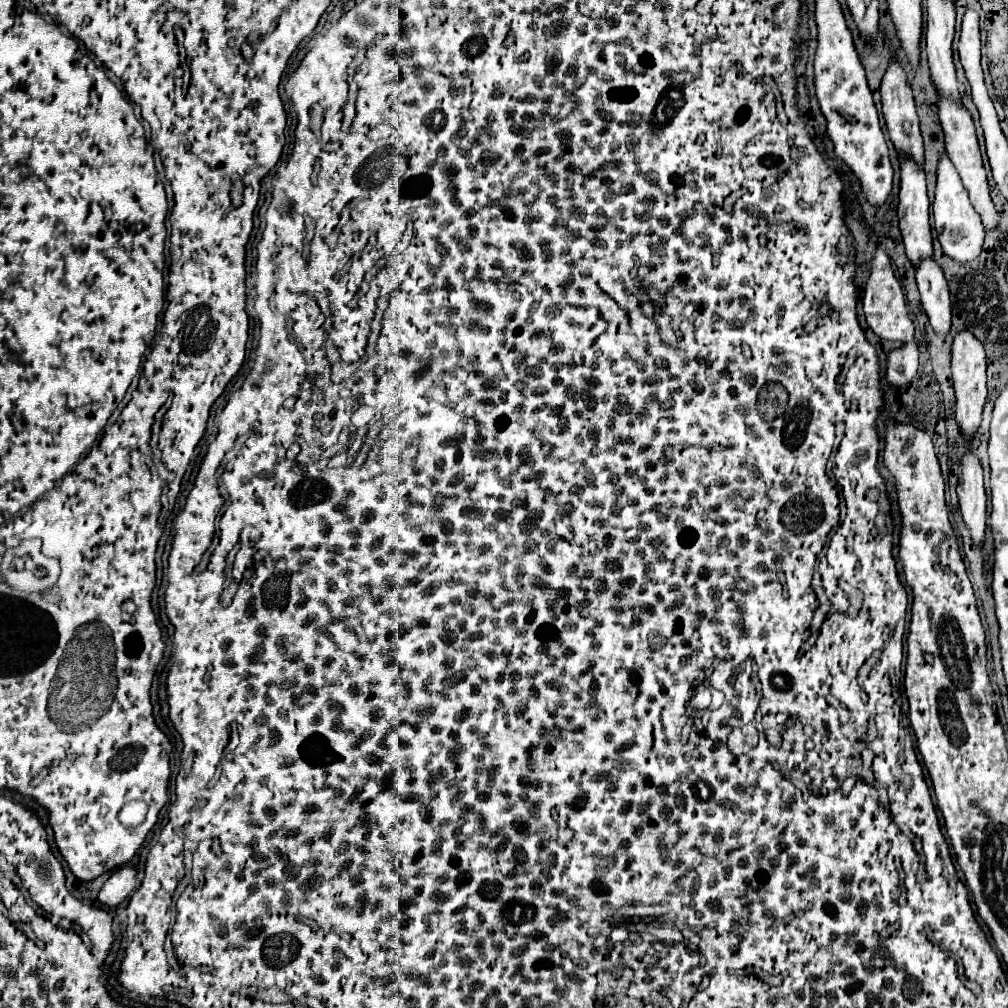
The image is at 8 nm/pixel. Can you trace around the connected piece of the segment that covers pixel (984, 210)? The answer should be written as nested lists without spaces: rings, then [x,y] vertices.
[[[938,92],[938,118],[940,118],[940,126],[942,126],[942,132],[944,132],[944,144],[946,144],[946,154],[950,156],[950,160],[954,162],[968,194],[970,194],[970,200],[976,208],[976,212],[980,214],[982,222],[986,228],[994,228],[998,222],[1000,222],[1000,214],[998,210],[994,208],[992,200],[990,200],[990,192],[988,192],[988,182],[986,182],[986,172],[984,172],[984,166],[982,166],[982,156],[980,156],[980,148],[978,148],[978,140],[976,140],[976,134],[974,134],[974,122],[972,122],[972,116],[970,112],[960,106],[958,102],[950,100],[948,96],[940,94]]]

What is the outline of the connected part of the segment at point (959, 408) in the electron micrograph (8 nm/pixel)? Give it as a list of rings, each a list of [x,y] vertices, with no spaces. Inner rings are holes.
[[[970,328],[960,330],[952,342],[952,382],[956,390],[956,422],[960,432],[972,440],[980,420],[982,420],[982,406],[986,402],[986,358],[984,358],[984,344],[972,334]]]

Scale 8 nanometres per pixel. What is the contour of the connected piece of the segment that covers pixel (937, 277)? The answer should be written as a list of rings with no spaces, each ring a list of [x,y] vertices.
[[[934,256],[922,258],[916,266],[916,282],[922,294],[922,306],[930,318],[932,328],[938,336],[946,336],[950,330],[950,292],[942,268],[936,264]]]

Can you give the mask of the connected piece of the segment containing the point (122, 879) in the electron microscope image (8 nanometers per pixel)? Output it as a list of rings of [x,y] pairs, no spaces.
[[[122,866],[114,870],[112,876],[104,882],[102,890],[98,892],[98,902],[108,908],[116,908],[128,898],[134,886],[136,886],[136,870],[132,866]]]

